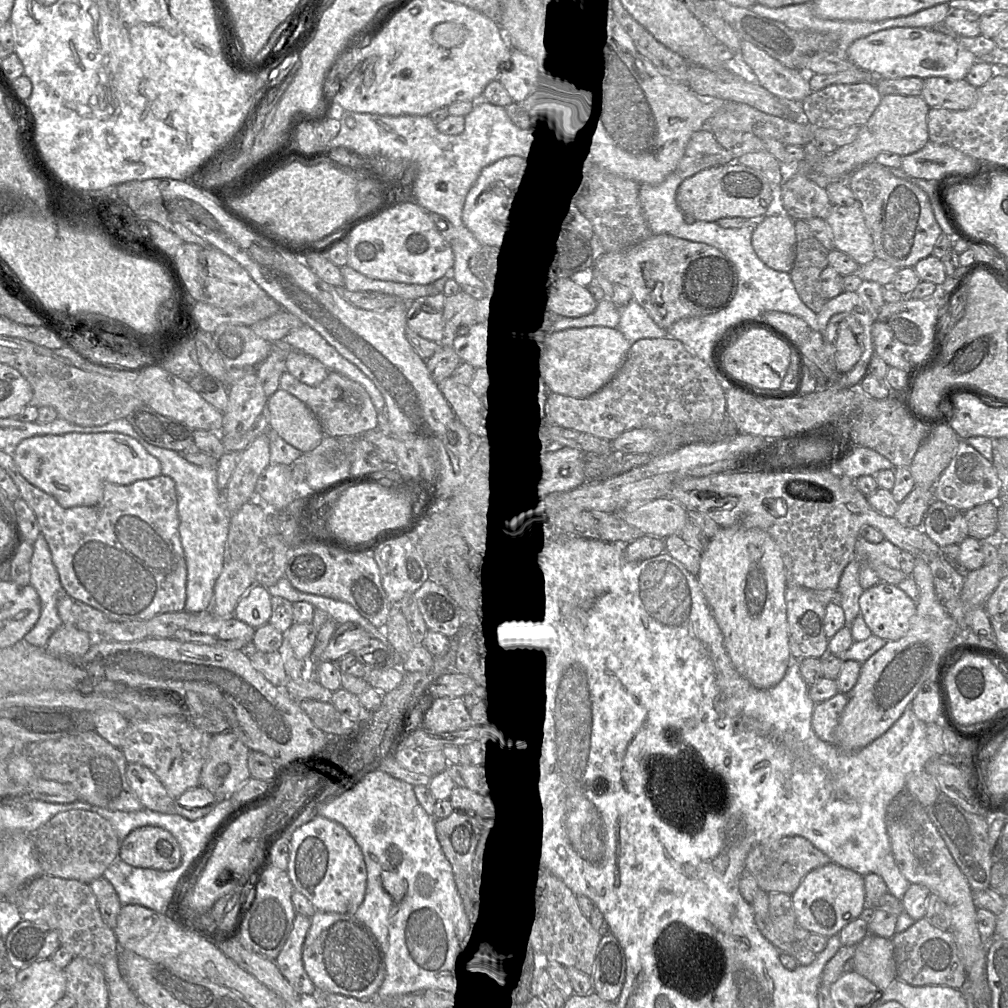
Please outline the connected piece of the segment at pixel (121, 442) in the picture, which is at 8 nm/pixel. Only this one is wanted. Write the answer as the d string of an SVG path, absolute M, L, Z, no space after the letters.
M114 432L66 433L29 437L16 446L13 460L26 480L53 496L64 508L97 505L103 498L105 484L129 485L162 474L159 460L150 455L137 440Z

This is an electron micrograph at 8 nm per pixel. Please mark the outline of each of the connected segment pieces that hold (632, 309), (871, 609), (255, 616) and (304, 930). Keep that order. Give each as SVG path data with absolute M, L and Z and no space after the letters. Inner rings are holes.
M633 300L620 306L617 329L631 343L640 339L666 336L666 330L659 328L648 313Z
M887 582L865 589L859 607L871 633L886 641L902 638L916 612L915 601L897 585Z
M255 582L238 601L234 609L234 616L253 628L269 623L272 613L271 598L268 589Z
M296 914L288 938L274 960L282 976L300 995L312 995L315 991L302 961L302 947L310 926L311 918Z

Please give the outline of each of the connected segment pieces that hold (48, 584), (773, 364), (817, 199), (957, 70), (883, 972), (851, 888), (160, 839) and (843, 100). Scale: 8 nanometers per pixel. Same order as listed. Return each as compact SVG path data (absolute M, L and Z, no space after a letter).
M41 533L33 544L30 585L40 598L41 613L36 625L25 635L24 640L33 646L45 648L50 637L63 624L58 614L58 601L67 593L53 564L48 543Z
M748 328L741 331L735 338L723 345L718 362L728 375L744 380L753 387L769 390L792 388L792 383L786 383L791 378L788 374L789 348L783 341L763 329Z
M793 174L781 183L781 206L793 220L825 219L832 204L824 188L806 174Z
M895 27L872 33L849 46L847 59L878 78L945 77L951 80L965 79L970 68L978 61L955 37L925 27Z
M869 933L855 946L853 970L884 990L897 978L891 939Z
M829 862L808 872L791 895L797 925L825 937L837 935L865 907L864 876Z
M143 826L134 829L122 840L119 857L134 867L170 871L181 863L181 850L169 831Z
M870 82L833 84L811 92L800 103L801 116L805 121L820 128L843 129L849 126L862 126L878 107L882 97Z

